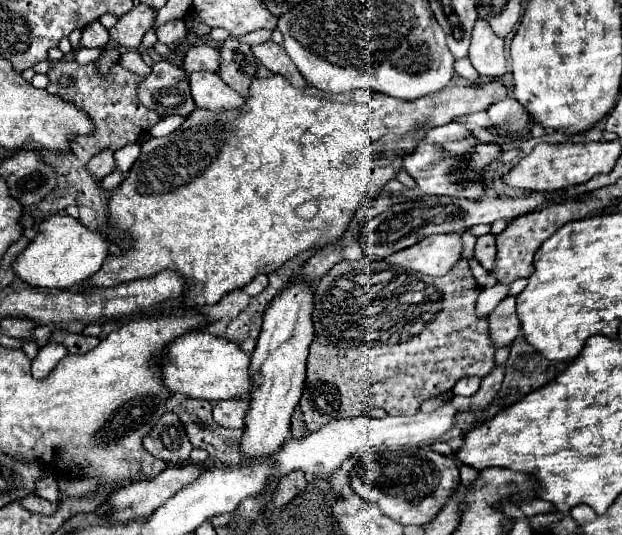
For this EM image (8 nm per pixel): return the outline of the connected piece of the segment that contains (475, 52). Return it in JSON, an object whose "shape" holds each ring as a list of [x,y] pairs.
{"shape":[[[476,19],[472,29],[472,43],[468,59],[474,69],[482,77],[500,77],[506,73],[506,57],[504,57],[504,41],[492,33],[492,27],[484,23],[484,19]]]}

